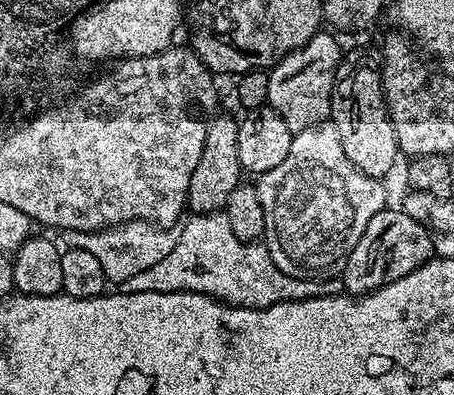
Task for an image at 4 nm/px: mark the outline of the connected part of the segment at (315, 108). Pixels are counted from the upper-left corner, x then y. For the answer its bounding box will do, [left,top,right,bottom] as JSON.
[267,30,341,134]

